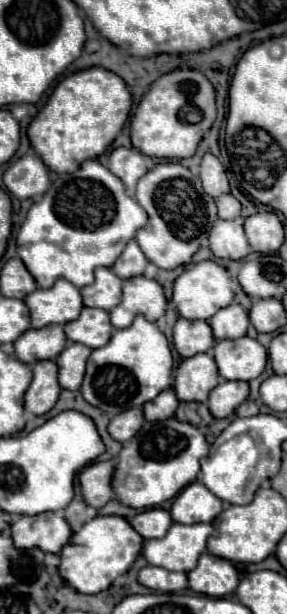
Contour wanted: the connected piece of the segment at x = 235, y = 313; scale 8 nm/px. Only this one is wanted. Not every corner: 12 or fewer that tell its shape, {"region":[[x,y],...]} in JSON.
{"region":[[231,303],[209,319],[217,341],[247,333],[249,315]]}

